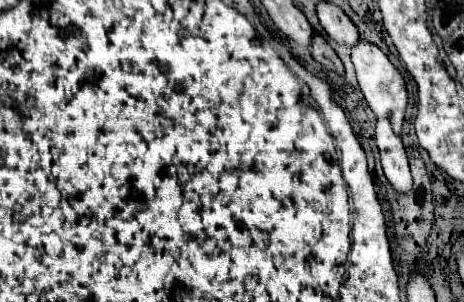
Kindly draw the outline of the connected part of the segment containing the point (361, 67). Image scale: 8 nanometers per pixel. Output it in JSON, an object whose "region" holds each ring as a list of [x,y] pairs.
{"region":[[[358,40],[356,46],[352,46],[352,62],[356,68],[356,78],[360,84],[360,90],[370,106],[370,110],[376,116],[384,116],[392,122],[392,128],[396,134],[400,134],[402,122],[404,122],[404,112],[406,112],[406,104],[408,104],[408,94],[406,94],[406,84],[402,74],[396,70],[396,66],[388,60],[386,52],[382,48],[378,48],[372,42],[366,40]]]}

